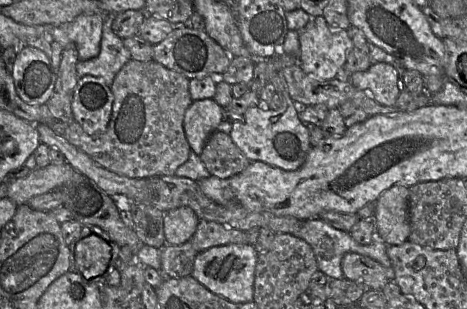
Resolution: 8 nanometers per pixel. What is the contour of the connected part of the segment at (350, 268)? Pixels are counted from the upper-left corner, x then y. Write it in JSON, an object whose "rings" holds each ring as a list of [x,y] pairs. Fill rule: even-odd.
{"rings":[[[345,254],[341,265],[346,279],[366,286],[368,290],[381,291],[391,281],[383,265],[361,254]]]}

